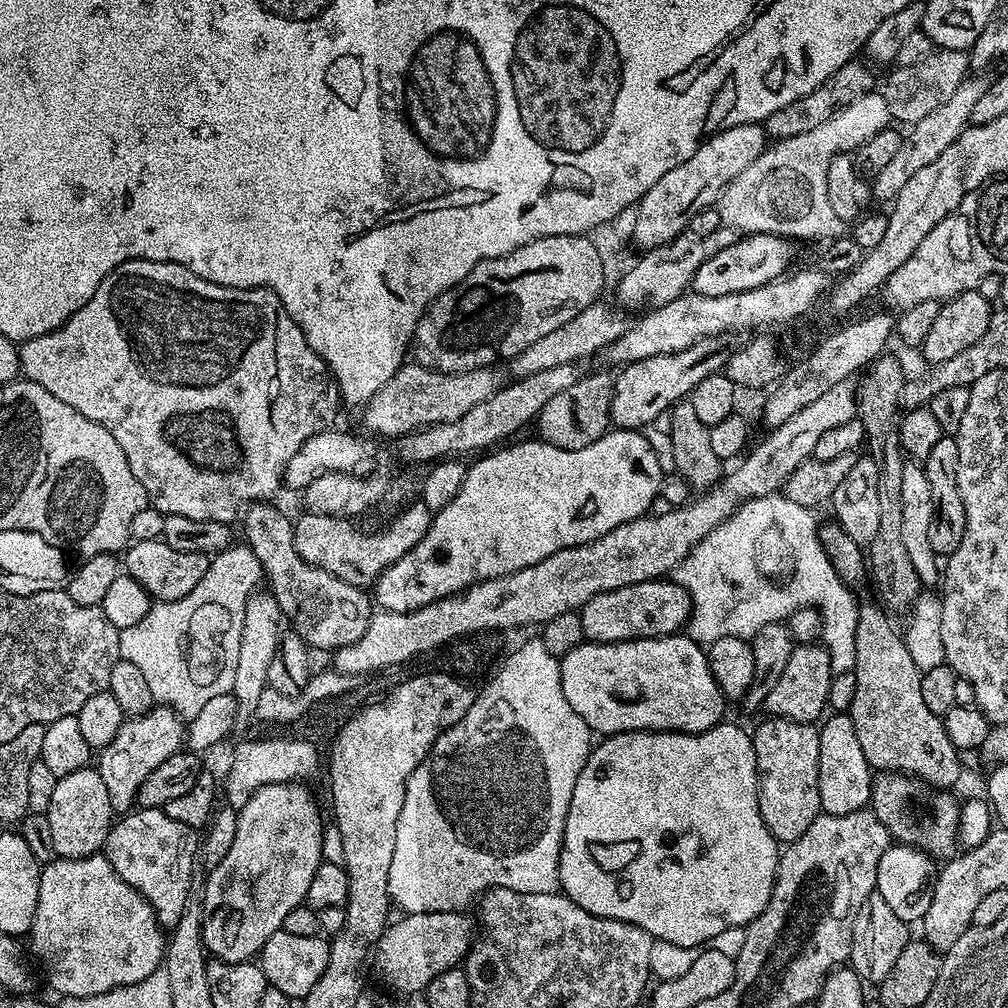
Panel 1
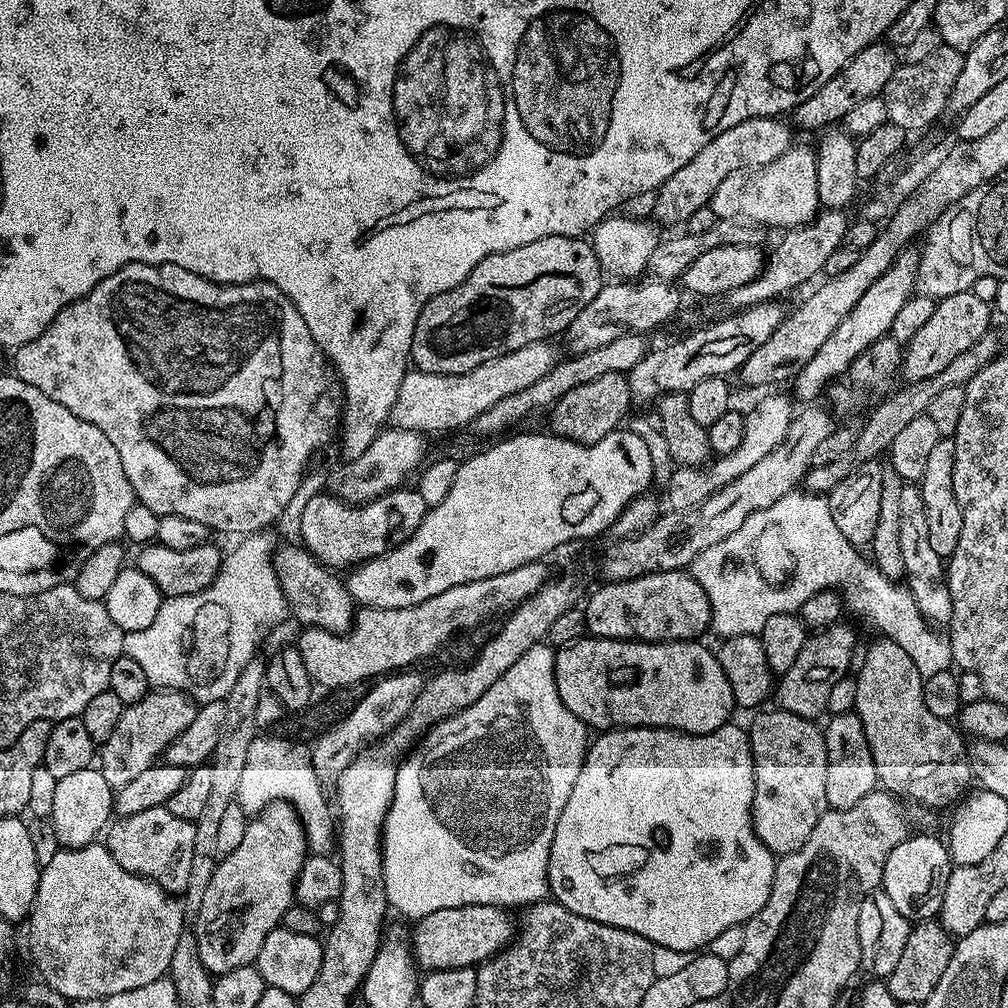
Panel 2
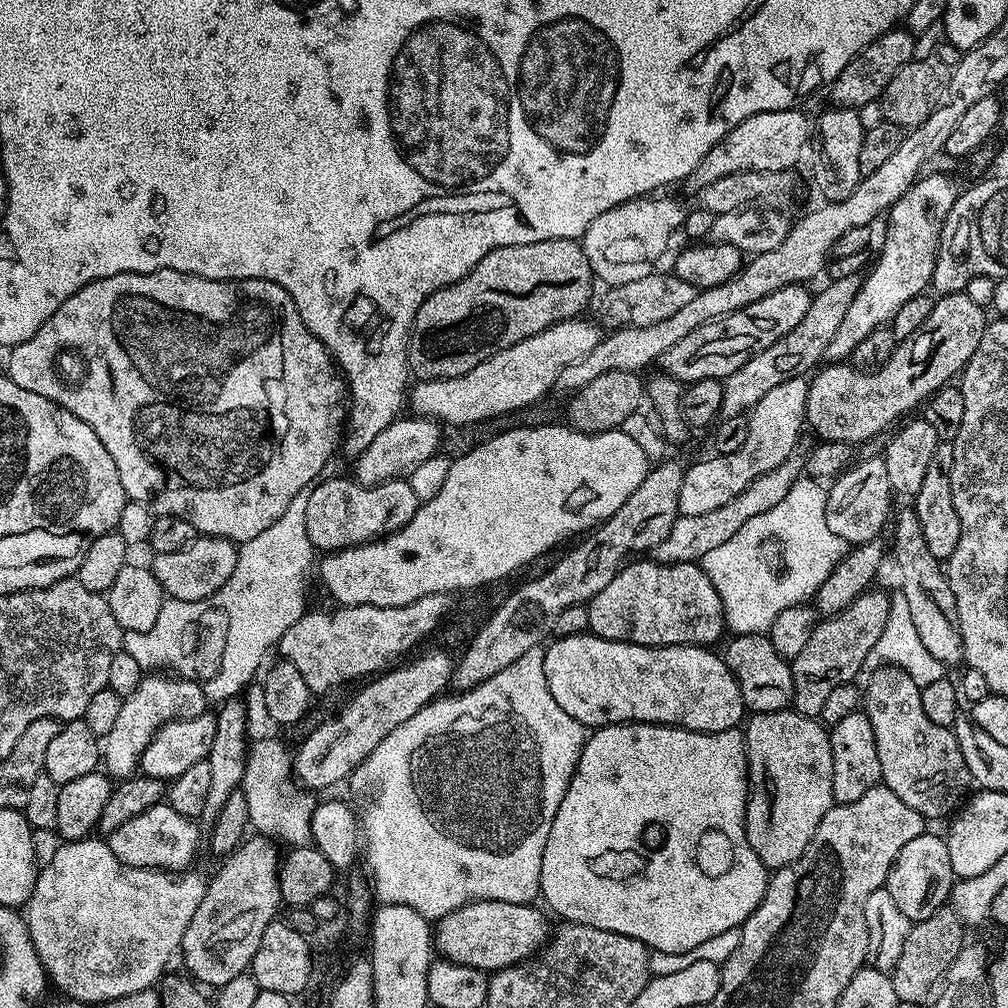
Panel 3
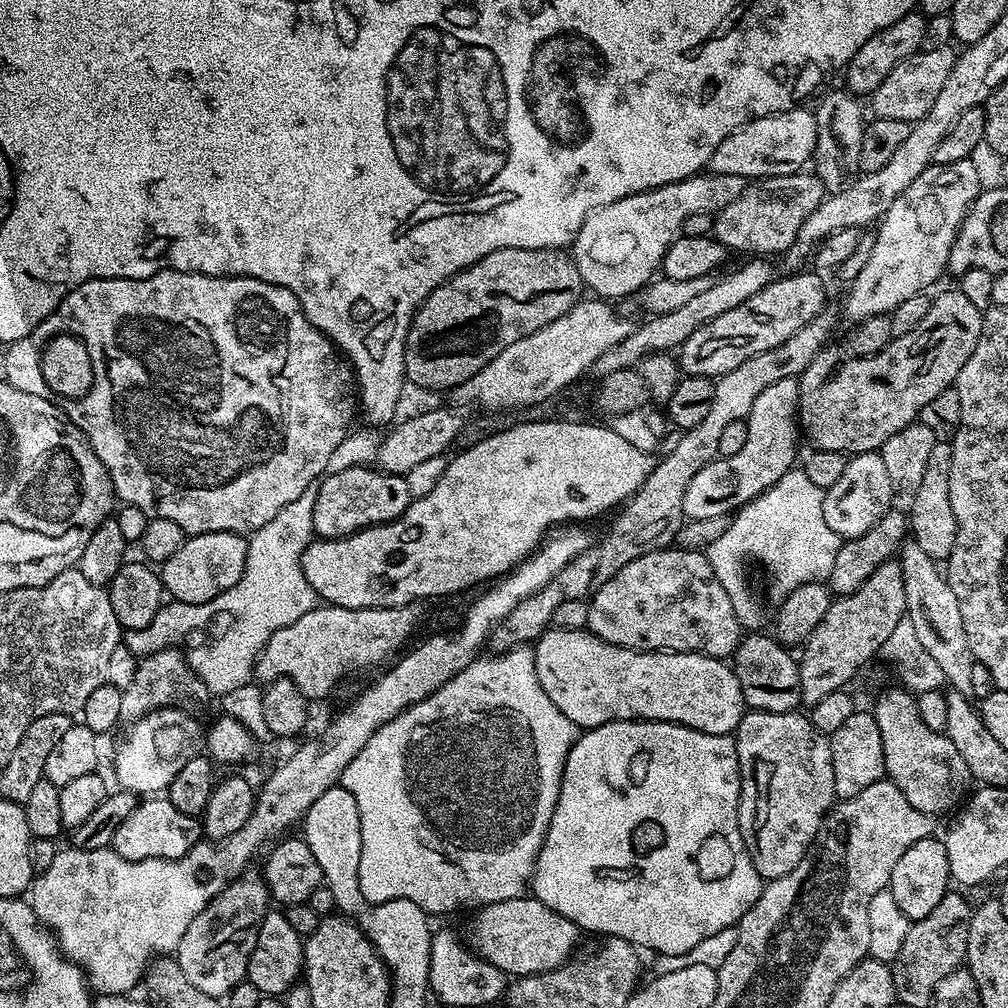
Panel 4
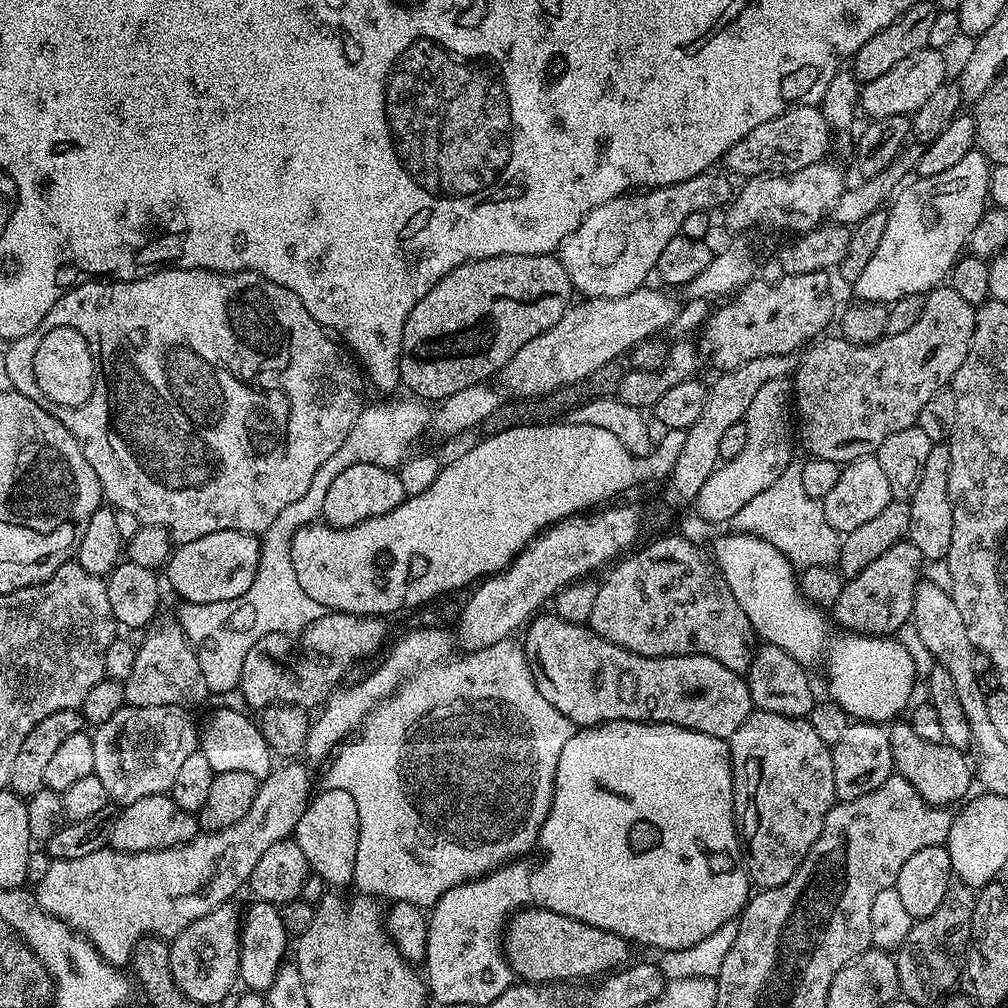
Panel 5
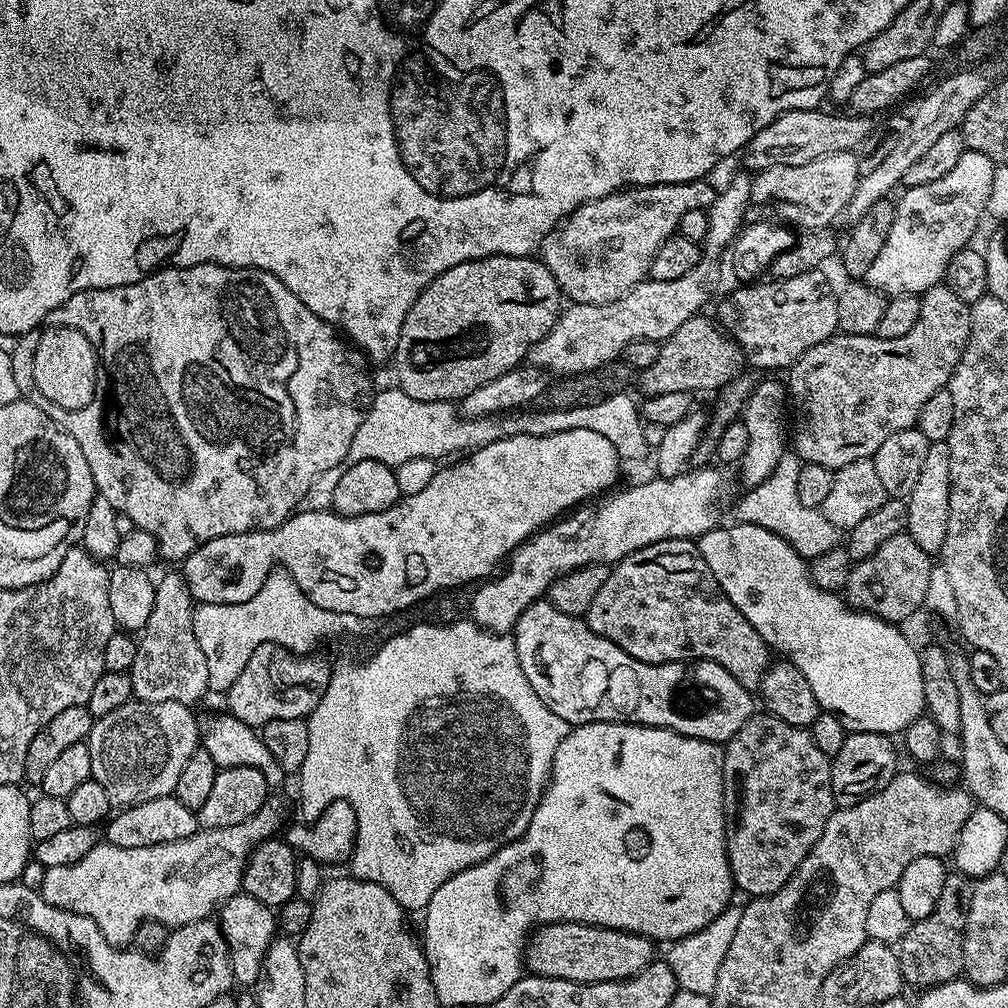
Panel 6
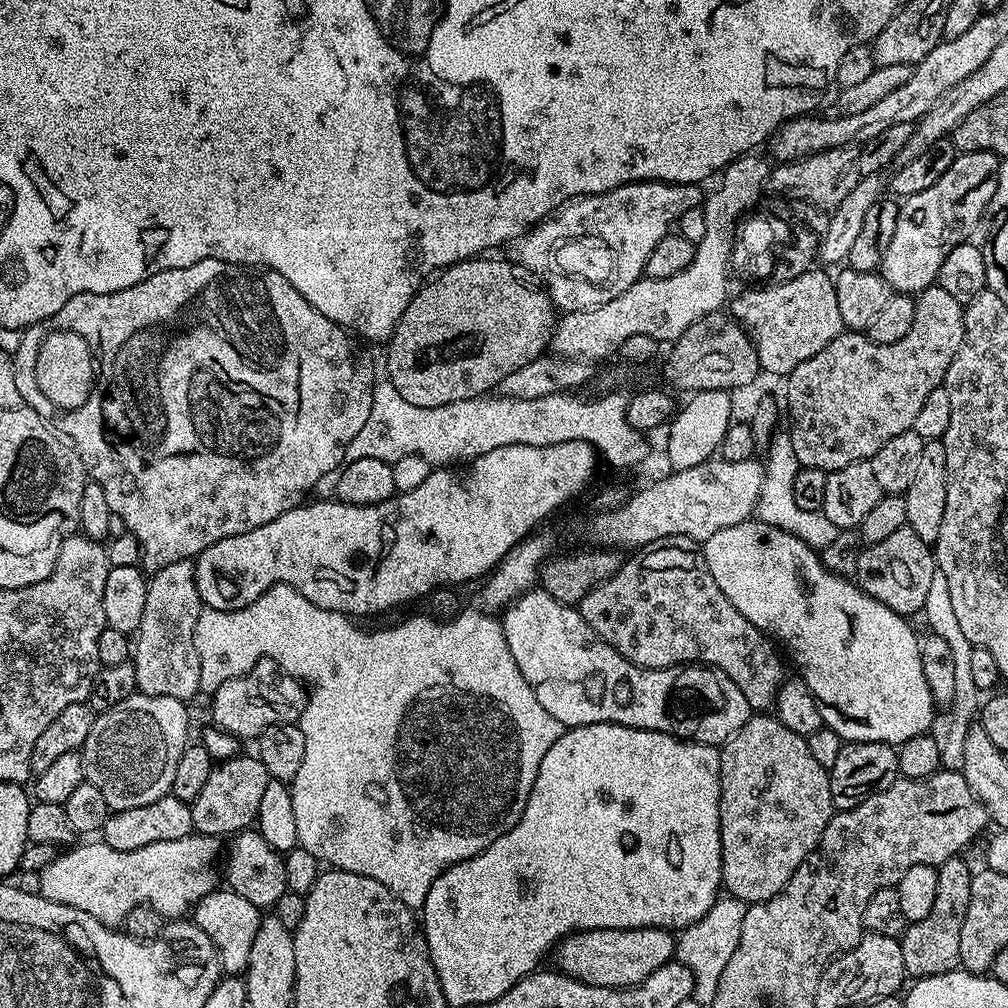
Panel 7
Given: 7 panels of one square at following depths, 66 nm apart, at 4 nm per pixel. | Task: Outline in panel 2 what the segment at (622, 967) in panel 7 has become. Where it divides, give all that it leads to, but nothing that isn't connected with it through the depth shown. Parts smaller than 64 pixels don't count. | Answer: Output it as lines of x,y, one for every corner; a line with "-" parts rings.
471,904
470,906
454,906
450,910
434,910
434,914
426,914
422,919
415,921
413,930
410,932
410,943
412,954
415,957
415,963
419,965
421,969
428,972
437,972
438,970
454,970
455,968
472,968
473,966
479,966
484,961
488,960
492,956
497,956
503,948
508,947
514,939
514,920
511,920
507,916
503,907
495,904

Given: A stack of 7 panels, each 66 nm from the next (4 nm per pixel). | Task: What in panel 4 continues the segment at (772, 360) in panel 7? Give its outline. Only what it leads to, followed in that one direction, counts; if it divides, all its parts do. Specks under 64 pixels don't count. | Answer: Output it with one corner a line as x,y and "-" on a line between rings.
804,271
784,274
788,276
782,277
781,280
780,277
773,279
772,283
767,284
762,290
758,290
758,294
754,294
754,298
742,302
742,306
734,306
734,310
726,310
726,314
718,314
718,318
706,322
698,330
694,330
694,334
690,334
690,338
686,338
686,342
678,349
681,373
684,376
719,378
730,370
734,370
734,366
742,366
742,362
746,362
746,358
754,358
754,354
774,350
774,346
782,346
782,342
786,342
786,338
790,338
790,334
798,334
798,330
802,326
806,326
806,322
813,320
826,308
823,282
815,276
815,274
817,275
815,271
812,271
813,273

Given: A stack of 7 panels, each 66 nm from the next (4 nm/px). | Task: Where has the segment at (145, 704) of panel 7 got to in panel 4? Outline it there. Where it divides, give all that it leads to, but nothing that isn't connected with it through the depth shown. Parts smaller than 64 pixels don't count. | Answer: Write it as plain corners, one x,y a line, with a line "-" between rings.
159,708
135,721
131,725
132,733
117,746
112,756
116,784
137,794
160,794
168,789
178,770
182,770
182,766
201,751
202,726
200,728
196,718
183,708

